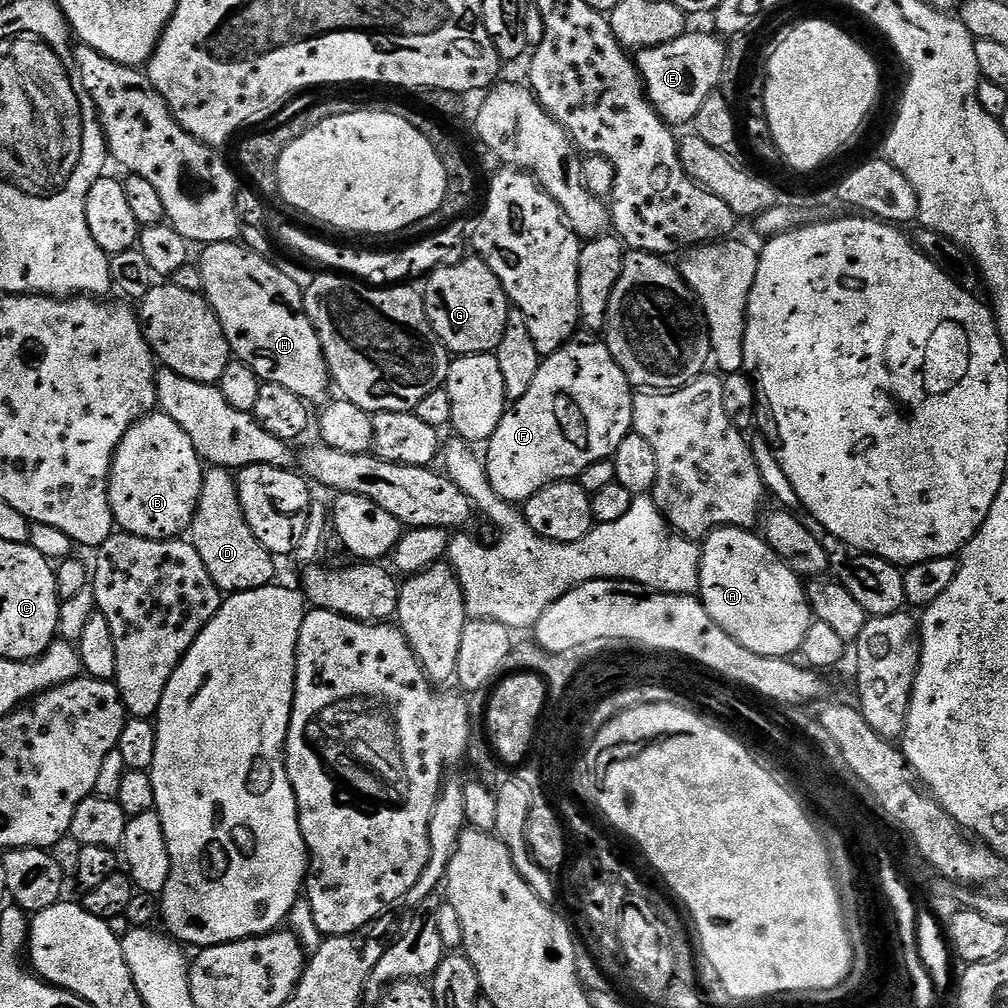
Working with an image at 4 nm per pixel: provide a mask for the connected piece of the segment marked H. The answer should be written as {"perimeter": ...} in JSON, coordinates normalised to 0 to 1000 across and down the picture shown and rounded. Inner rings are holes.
{"perimeter":[[[241,241],[208,242],[199,250],[202,251],[196,257],[196,265],[202,281],[201,293],[218,316],[229,352],[246,361],[261,380],[284,383],[284,387],[307,399],[320,398],[327,386],[325,360],[315,331],[302,310],[302,291],[299,285],[284,274],[281,265],[273,266],[267,255],[257,254]]]}

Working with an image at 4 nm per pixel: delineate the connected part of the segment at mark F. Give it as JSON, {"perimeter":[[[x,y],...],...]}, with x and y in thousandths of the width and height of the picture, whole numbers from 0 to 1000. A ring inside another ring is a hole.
{"perimeter":[[[595,335],[583,336],[587,337],[580,341],[562,340],[550,351],[539,354],[526,387],[522,387],[518,395],[507,398],[498,419],[494,419],[494,427],[490,427],[490,431],[482,438],[484,448],[480,452],[480,461],[486,482],[494,494],[509,502],[519,501],[520,497],[534,490],[534,486],[550,478],[571,476],[577,466],[581,466],[581,462],[589,462],[589,458],[606,454],[617,435],[628,428],[627,380],[605,351],[602,340]]]}

